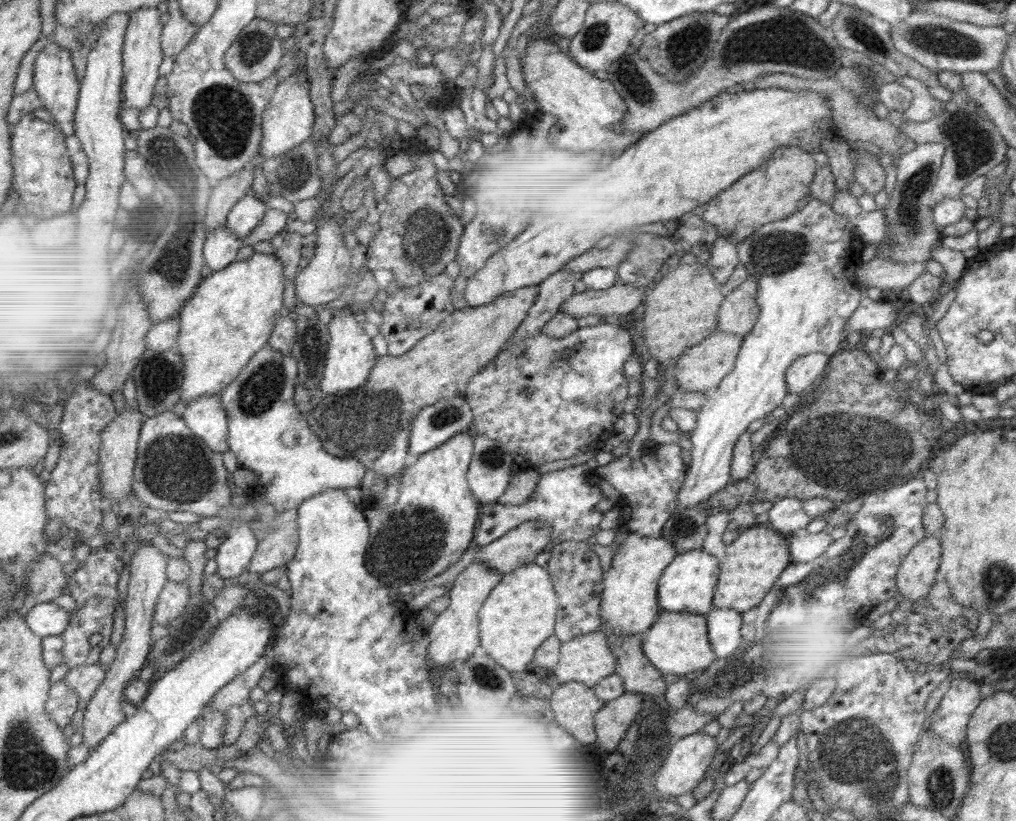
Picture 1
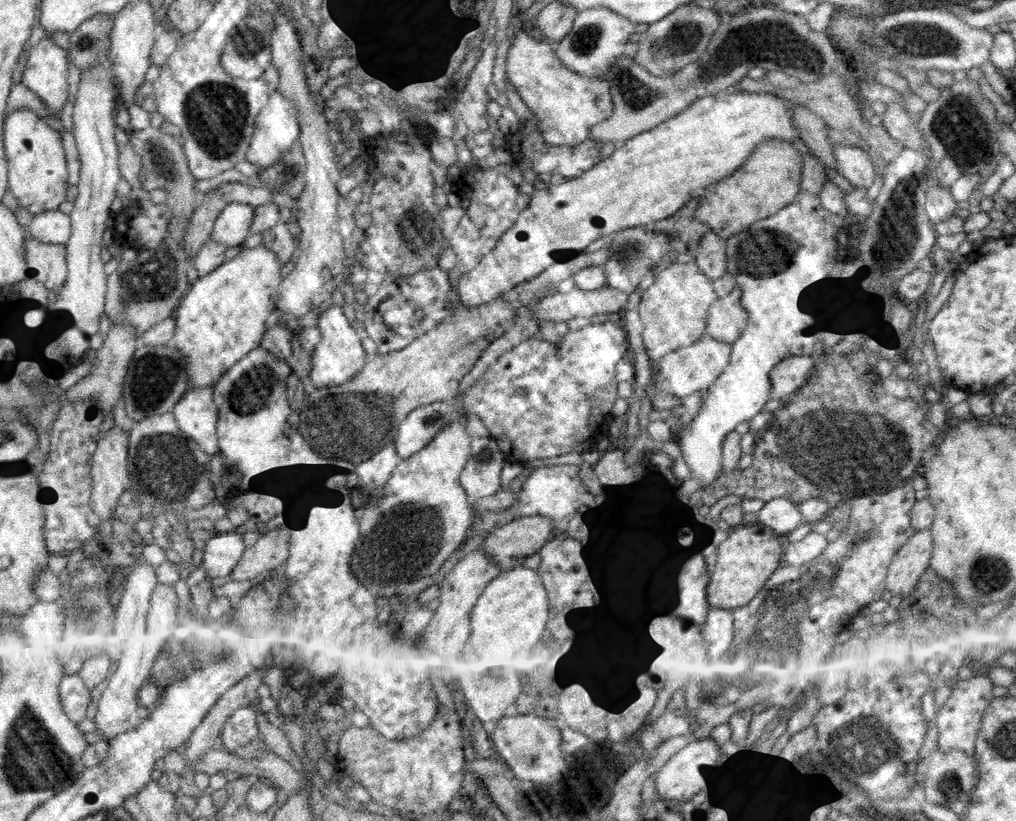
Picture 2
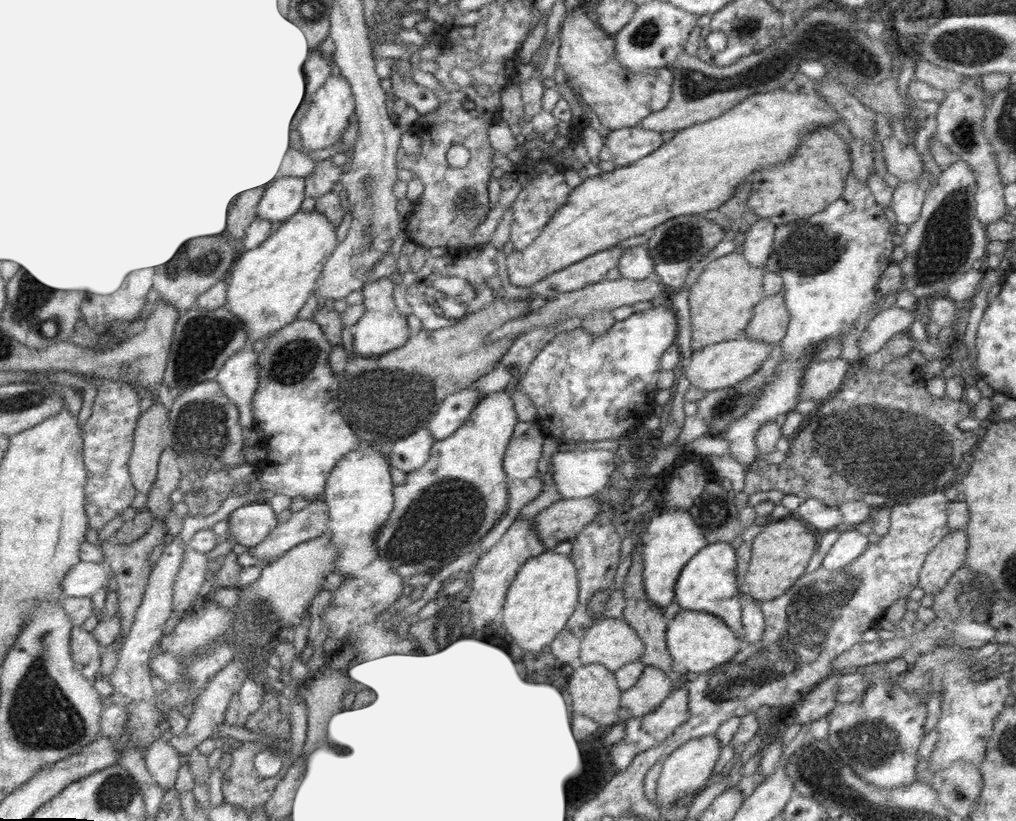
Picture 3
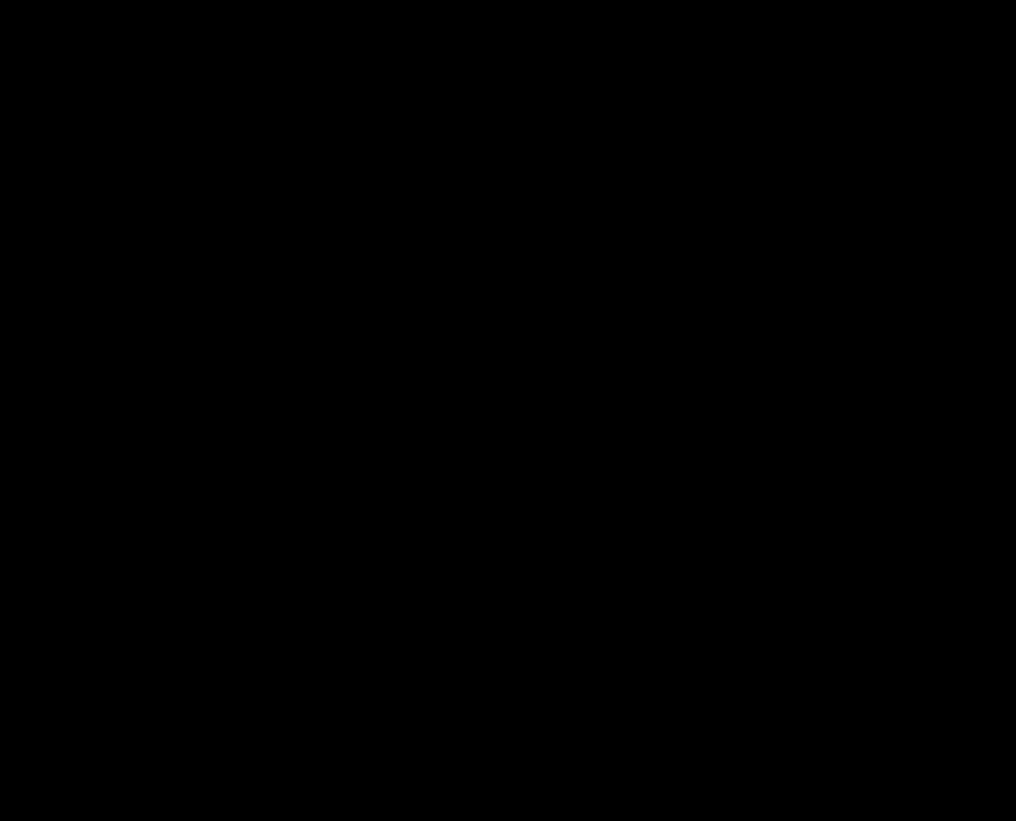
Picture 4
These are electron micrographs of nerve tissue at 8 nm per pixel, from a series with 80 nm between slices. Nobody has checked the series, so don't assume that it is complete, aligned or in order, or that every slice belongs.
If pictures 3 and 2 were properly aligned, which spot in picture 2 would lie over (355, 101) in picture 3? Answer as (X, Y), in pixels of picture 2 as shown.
(298, 128)

